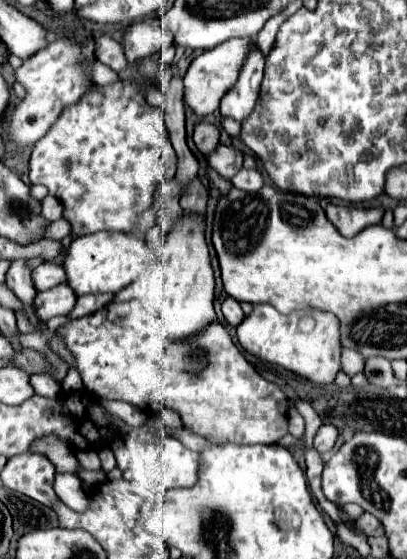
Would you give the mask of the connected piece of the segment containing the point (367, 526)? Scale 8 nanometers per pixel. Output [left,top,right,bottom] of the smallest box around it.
[355,513,383,535]

